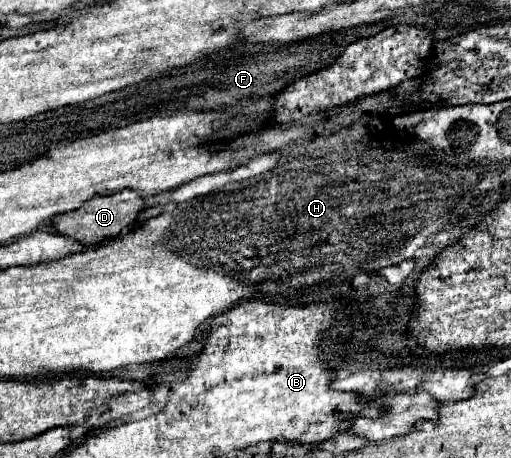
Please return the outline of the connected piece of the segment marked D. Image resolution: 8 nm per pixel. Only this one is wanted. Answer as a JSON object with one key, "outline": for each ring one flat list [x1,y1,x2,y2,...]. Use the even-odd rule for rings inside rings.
{"outline":[[122,190,110,196,100,196,96,194,92,200,84,202,78,210,66,212,66,214,56,214,52,218,54,228,62,234,62,236,70,236,76,238,78,242,82,242,84,246,94,246,106,238,116,238,120,236,124,230,128,230,130,224,134,224,138,212,144,208,142,196,132,192,132,190]]}

